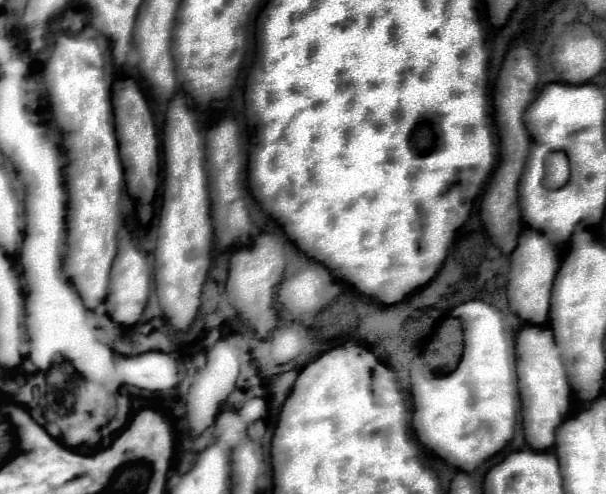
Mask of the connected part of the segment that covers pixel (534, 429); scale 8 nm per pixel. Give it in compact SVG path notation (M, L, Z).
M523 325L517 335L517 377L521 393L521 415L527 447L533 451L549 451L555 443L555 431L567 419L571 407L571 389L549 327Z

